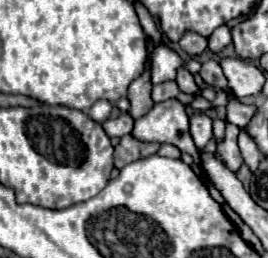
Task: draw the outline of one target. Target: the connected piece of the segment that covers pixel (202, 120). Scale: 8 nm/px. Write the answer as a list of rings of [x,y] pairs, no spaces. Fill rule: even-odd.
[[[194,114],[190,118],[190,134],[194,144],[202,150],[212,140],[212,120],[206,114]]]

